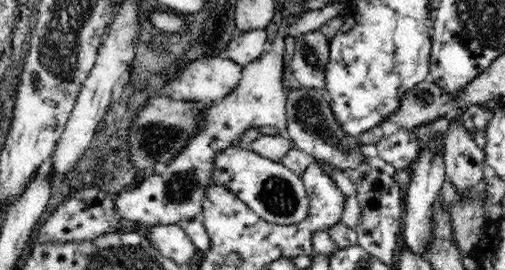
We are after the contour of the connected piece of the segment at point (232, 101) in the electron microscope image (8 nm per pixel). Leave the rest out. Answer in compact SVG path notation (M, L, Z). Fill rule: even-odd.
M281 35L277 36L266 46L265 52L241 68L241 80L237 86L222 101L212 103L205 111L205 126L196 132L196 138L189 139L187 146L180 152L177 158L171 160L162 174L153 173L145 177L144 180L132 190L116 191L116 209L120 216L127 217L128 220L136 221L136 224L147 225L179 225L183 220L195 220L201 215L201 204L205 198L205 190L213 181L213 158L217 152L227 150L229 146L239 143L239 136L249 130L249 128L259 128L272 126L278 128L278 134L286 134L287 116L286 116L286 98L287 89L283 86L283 54L285 52L285 42Z

